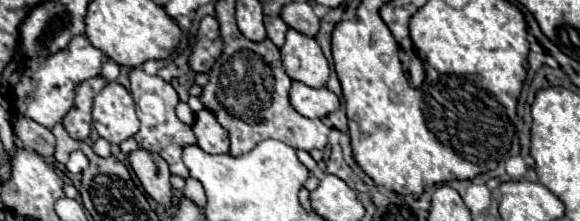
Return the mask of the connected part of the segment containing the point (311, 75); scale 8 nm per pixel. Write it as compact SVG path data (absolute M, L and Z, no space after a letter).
M290 28L286 34L286 44L280 52L284 70L292 80L298 80L310 88L326 86L330 66L314 38Z

